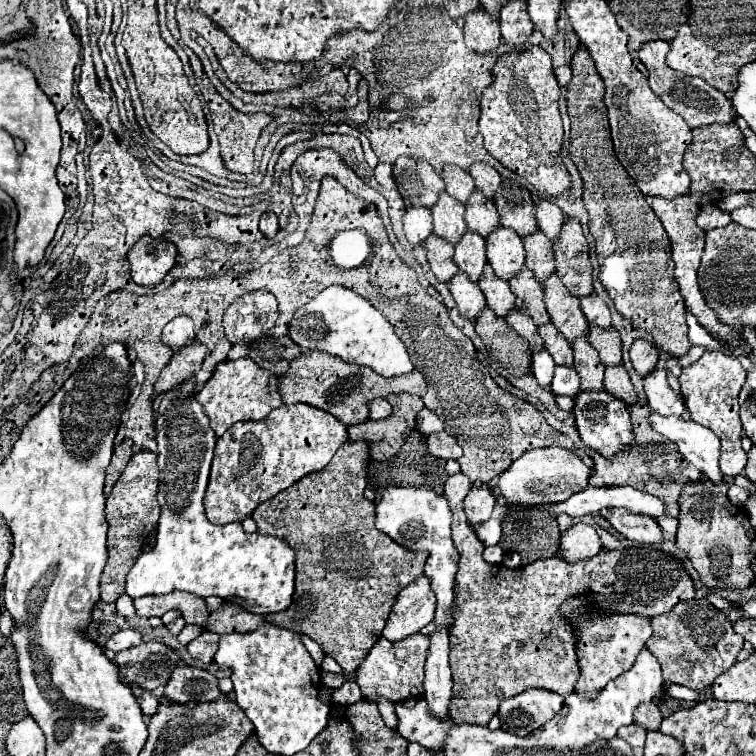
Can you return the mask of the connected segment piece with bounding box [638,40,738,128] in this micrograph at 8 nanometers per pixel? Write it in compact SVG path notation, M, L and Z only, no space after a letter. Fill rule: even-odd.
M652 40L652 42L646 42L640 50L638 50L638 58L642 60L642 64L648 68L650 76L650 88L654 90L654 94L658 94L666 104L668 108L672 108L676 114L680 114L690 128L698 128L698 126L710 126L710 124L732 124L736 122L738 114L732 106L732 100L712 88L710 84L706 84L704 80L696 78L696 80L690 80L688 76L680 74L680 72L674 72L668 64L666 64L666 54L670 50L670 44L664 42L664 40Z

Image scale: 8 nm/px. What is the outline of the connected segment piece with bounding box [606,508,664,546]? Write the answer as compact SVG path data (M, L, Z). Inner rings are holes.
M610 510L606 520L628 540L646 544L646 546L658 546L662 544L662 528L658 526L656 520L648 516L634 516L628 510Z

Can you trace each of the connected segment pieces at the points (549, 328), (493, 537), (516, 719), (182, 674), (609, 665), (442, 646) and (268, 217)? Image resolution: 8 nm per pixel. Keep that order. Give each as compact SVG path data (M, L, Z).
M546 324L538 328L538 334L542 336L546 350L552 354L554 362L558 366L572 366L574 362L574 354L572 354L572 346L570 342L556 330L554 324Z
M488 520L488 522L484 522L484 524L476 530L476 536L480 538L480 542L482 542L484 546L494 546L494 544L498 544L500 534L502 534L502 528L500 528L500 522L498 522L498 520Z
M544 688L524 690L500 704L498 716L502 720L502 730L512 732L514 736L528 736L554 718L562 708L562 702L564 698L560 694L552 694Z
M180 664L172 672L164 694L178 704L186 704L216 700L218 696L222 696L222 690L218 688L218 678L214 674L202 668Z
M578 596L572 598L572 602L566 602L560 612L574 622L578 628L578 666L580 666L580 678L576 682L578 692L590 692L596 694L602 690L610 680L618 678L622 672L632 668L632 662L636 662L638 654L646 646L648 636L652 634L650 618L642 618L636 614L614 614L610 616L596 616L586 614L586 598Z
M432 632L426 660L424 700L428 702L428 710L432 710L438 718L450 718L448 706L452 698L452 674L448 666L448 652L448 632Z
M268 212L268 214L262 214L260 218L260 232L266 236L266 238L274 238L278 234L280 226L278 226L278 216L274 212Z

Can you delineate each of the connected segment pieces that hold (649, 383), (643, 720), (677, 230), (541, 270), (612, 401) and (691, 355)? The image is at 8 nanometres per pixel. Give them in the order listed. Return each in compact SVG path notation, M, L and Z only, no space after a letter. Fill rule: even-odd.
M658 368L650 376L644 378L644 390L648 396L648 406L652 412L660 416L682 416L686 406L684 402L670 390L666 382L666 370Z
M644 702L634 710L634 724L642 726L644 730L658 730L662 722L662 716L658 712L658 706L652 702Z
M688 196L676 198L676 200L672 200L672 202L670 202L670 200L664 200L664 198L654 198L652 210L656 212L656 216L660 218L660 222L664 224L664 228L666 228L666 232L668 232L668 236L670 236L670 242L672 242L672 258L674 258L674 264L676 264L674 276L676 276L676 282L678 282L678 288L680 288L680 294L682 294L686 306L696 314L698 322L700 322L712 336L722 338L724 342L728 342L730 348L738 348L738 350L742 350L744 354L750 356L752 348L748 346L748 342L746 342L746 340L740 340L738 334L736 334L730 326L726 326L726 324L722 324L722 322L718 320L716 312L712 312L712 310L706 306L706 302L704 302L704 298L702 298L702 294L700 294L698 282L696 282L696 270L698 270L698 266L700 266L700 256L702 256L704 236L706 236L706 232L696 226L696 216L698 216L698 212L700 212L700 206L696 206Z
M542 232L522 238L522 242L526 250L526 266L534 272L540 284L546 282L548 276L556 272L556 258L554 258L552 242Z
M580 392L576 396L574 416L576 416L576 428L580 432L580 438L586 446L596 450L600 456L612 460L622 452L628 452L634 448L634 434L632 434L632 422L628 408L622 400L614 398L608 392Z
M692 346L692 348L680 358L680 366L682 366L682 368L688 368L690 364L698 362L698 358L700 358L704 352L706 352L706 350L702 350L700 346Z

